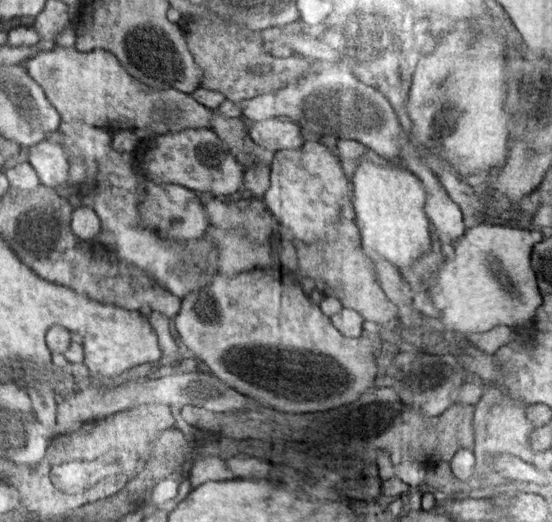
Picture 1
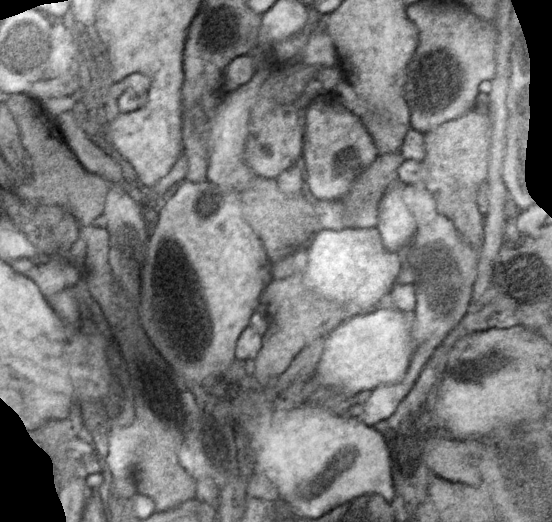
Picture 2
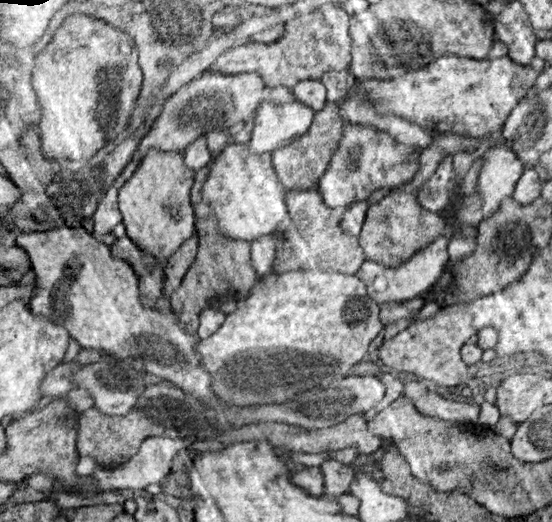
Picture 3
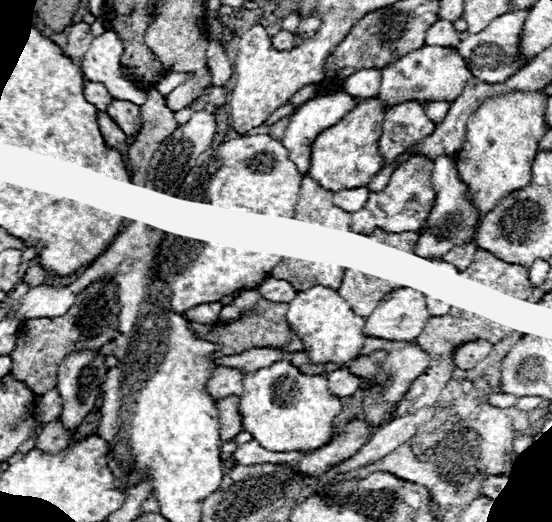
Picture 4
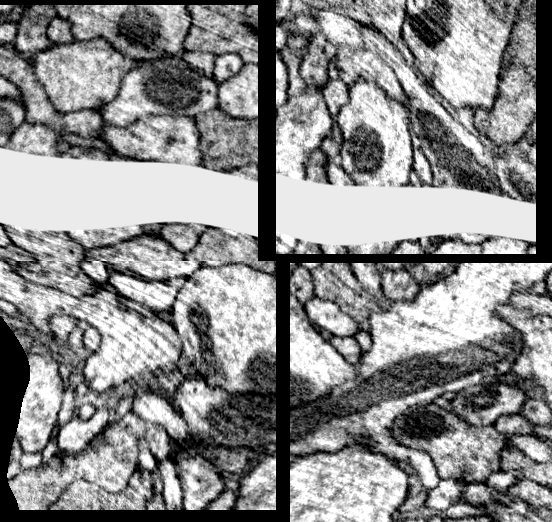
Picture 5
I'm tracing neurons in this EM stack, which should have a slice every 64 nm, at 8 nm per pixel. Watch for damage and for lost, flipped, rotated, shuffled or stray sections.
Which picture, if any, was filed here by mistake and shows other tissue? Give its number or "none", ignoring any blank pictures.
none

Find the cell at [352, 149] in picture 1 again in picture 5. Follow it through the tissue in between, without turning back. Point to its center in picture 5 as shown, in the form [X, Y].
[335, 93]

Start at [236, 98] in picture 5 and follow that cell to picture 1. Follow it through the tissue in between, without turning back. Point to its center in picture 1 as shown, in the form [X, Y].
[270, 136]

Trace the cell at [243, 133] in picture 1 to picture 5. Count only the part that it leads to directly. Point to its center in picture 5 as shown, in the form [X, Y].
[228, 145]

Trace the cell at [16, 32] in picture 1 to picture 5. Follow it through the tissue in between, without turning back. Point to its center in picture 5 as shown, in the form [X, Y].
[4, 34]

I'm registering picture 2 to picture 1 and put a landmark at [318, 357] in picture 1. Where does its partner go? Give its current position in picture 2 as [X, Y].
[206, 327]

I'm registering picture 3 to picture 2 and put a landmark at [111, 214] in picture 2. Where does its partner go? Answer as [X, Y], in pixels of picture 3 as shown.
[373, 406]

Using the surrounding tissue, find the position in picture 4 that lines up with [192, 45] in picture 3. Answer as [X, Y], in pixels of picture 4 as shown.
[435, 428]

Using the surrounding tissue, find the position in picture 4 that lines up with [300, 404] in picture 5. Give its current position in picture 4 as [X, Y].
[171, 244]

